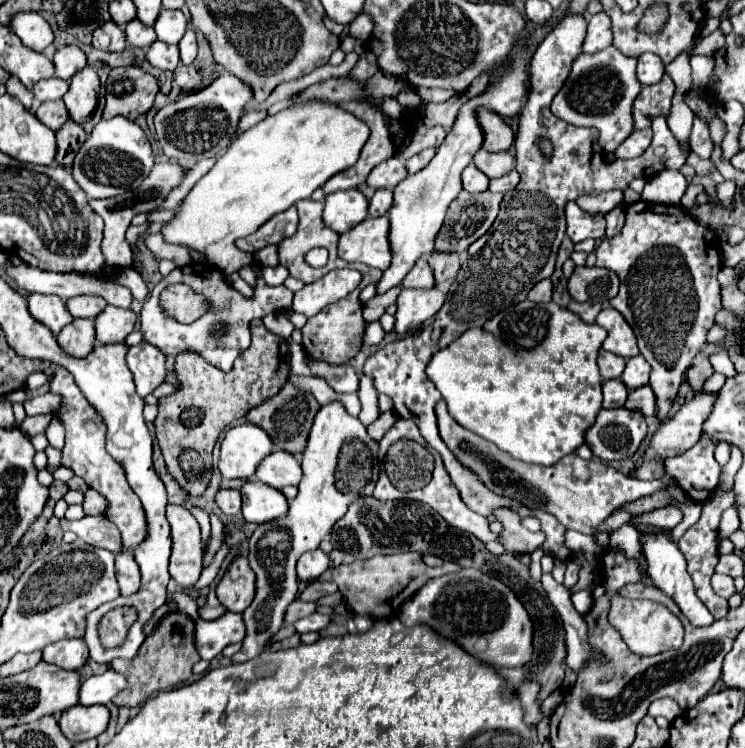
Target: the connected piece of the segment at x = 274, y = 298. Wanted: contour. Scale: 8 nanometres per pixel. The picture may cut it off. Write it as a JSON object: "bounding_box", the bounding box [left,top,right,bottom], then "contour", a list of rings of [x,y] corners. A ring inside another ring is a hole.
{"bounding_box":[140,261,294,373],"contour":[[[258,261],[252,263],[252,269],[256,271],[256,287],[254,287],[254,297],[248,299],[244,295],[240,295],[230,281],[226,281],[222,271],[210,271],[210,265],[206,263],[192,263],[186,267],[176,267],[166,279],[162,279],[152,295],[148,297],[148,301],[142,307],[140,313],[140,329],[144,331],[144,339],[156,347],[160,347],[160,351],[164,351],[166,355],[176,357],[178,353],[196,353],[200,355],[206,363],[218,367],[220,371],[228,373],[232,369],[234,359],[246,351],[250,347],[250,321],[256,317],[266,317],[268,313],[282,313],[288,311],[292,307],[292,297],[294,293],[286,287],[270,287],[264,283],[264,279],[260,277],[262,265]],[[174,283],[186,283],[190,285],[196,293],[204,295],[204,299],[210,301],[210,313],[206,313],[204,317],[196,319],[194,323],[178,323],[176,319],[168,317],[166,311],[160,305],[160,293]]]}

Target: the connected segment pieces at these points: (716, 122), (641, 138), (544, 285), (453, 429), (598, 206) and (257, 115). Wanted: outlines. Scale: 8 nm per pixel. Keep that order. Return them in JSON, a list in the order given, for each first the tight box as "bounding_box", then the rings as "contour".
[{"bounding_box":[708,117,726,146],"contour":[[[715,117],[708,127],[714,144],[720,146],[726,133],[725,124],[718,117]]]},{"bounding_box":[614,127,652,159],"contour":[[[651,127],[644,128],[644,131],[634,131],[624,143],[620,143],[620,147],[616,147],[614,153],[618,159],[632,159],[636,155],[642,155],[648,149],[652,137]]]},{"bounding_box":[528,279,552,303],"contour":[[[544,279],[540,283],[536,283],[532,287],[532,291],[528,293],[528,299],[534,301],[534,303],[546,303],[552,299],[552,281],[550,279]]]},{"bounding_box":[436,401,666,535],"contour":[[[440,401],[436,405],[438,415],[438,429],[442,441],[448,445],[448,449],[456,455],[460,463],[464,463],[466,469],[470,469],[478,479],[496,495],[506,497],[510,501],[518,501],[526,505],[528,509],[542,509],[550,515],[554,515],[566,529],[574,529],[586,535],[592,535],[594,529],[620,505],[626,501],[634,501],[646,495],[652,495],[666,487],[664,481],[638,481],[628,475],[622,475],[612,465],[602,463],[600,459],[584,461],[576,453],[566,455],[560,459],[560,463],[552,467],[540,467],[534,463],[524,463],[508,453],[500,451],[494,443],[484,441],[482,437],[474,435],[472,431],[458,425],[448,409],[446,403]]]},{"bounding_box":[576,191,624,213],"contour":[[[610,191],[604,195],[584,195],[580,201],[576,201],[586,213],[594,211],[594,213],[608,213],[612,211],[616,205],[620,205],[624,199],[622,191]]]},{"bounding_box":[238,109,268,135],"contour":[[[262,109],[262,111],[252,111],[252,113],[244,115],[244,117],[240,119],[240,129],[238,129],[238,135],[240,135],[244,129],[248,129],[248,127],[252,127],[252,125],[260,123],[264,117],[268,117],[268,109]]]}]

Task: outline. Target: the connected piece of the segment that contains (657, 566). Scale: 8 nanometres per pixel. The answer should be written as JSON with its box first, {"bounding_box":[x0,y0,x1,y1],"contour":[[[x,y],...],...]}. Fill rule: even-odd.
{"bounding_box":[644,531,712,625],"contour":[[[652,531],[650,535],[644,537],[644,553],[646,553],[646,561],[648,561],[648,577],[652,579],[652,585],[656,589],[660,589],[662,593],[666,593],[670,599],[674,599],[674,603],[680,607],[680,611],[688,617],[688,621],[692,625],[708,625],[712,623],[712,615],[706,609],[706,605],[696,597],[694,593],[694,585],[692,585],[692,577],[686,571],[686,563],[684,563],[684,555],[680,555],[680,549],[676,543],[670,541],[668,533],[660,533],[660,531]]]}

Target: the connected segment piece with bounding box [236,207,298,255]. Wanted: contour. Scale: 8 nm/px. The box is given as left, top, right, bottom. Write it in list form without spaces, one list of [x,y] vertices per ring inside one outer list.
[[[290,207],[284,213],[274,215],[268,223],[264,223],[264,227],[260,227],[260,231],[256,231],[256,235],[250,235],[248,239],[240,239],[240,243],[236,243],[236,245],[240,251],[254,255],[266,243],[268,245],[278,244],[282,239],[294,235],[296,229],[298,229],[298,213],[296,213],[296,207]]]

